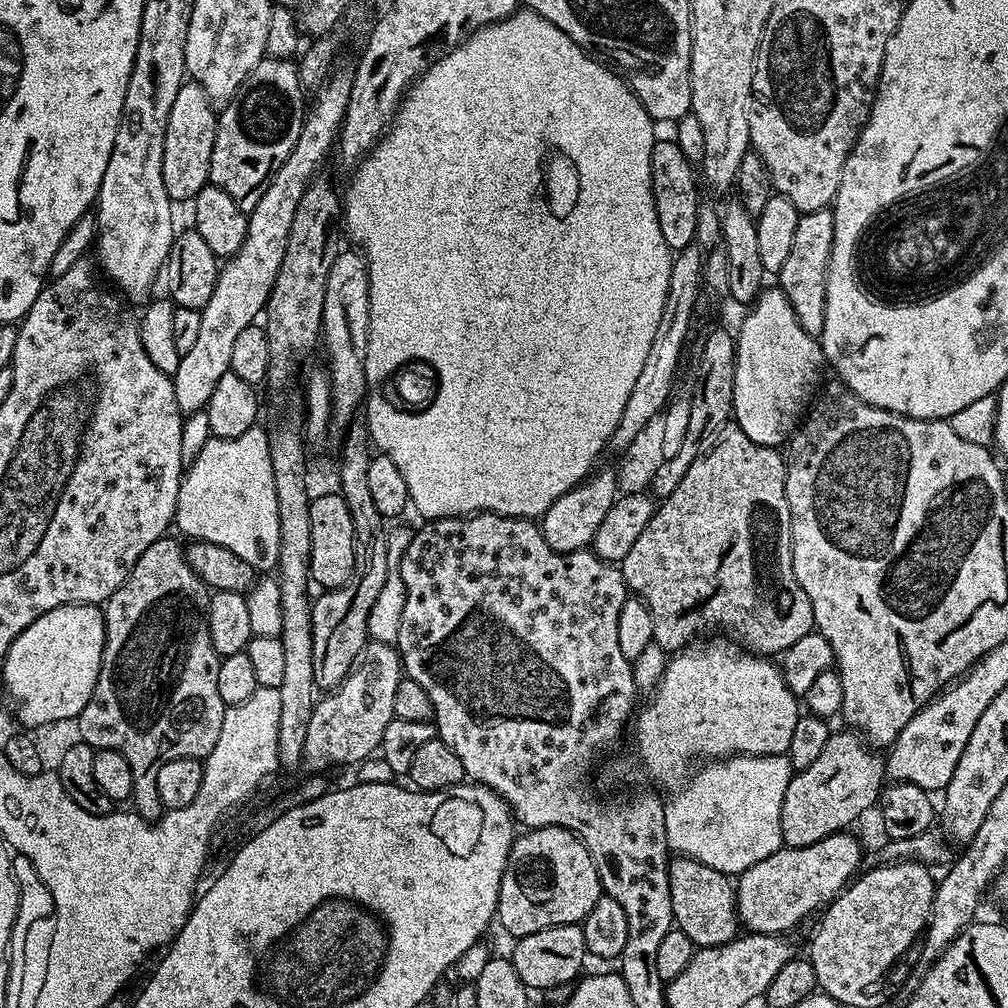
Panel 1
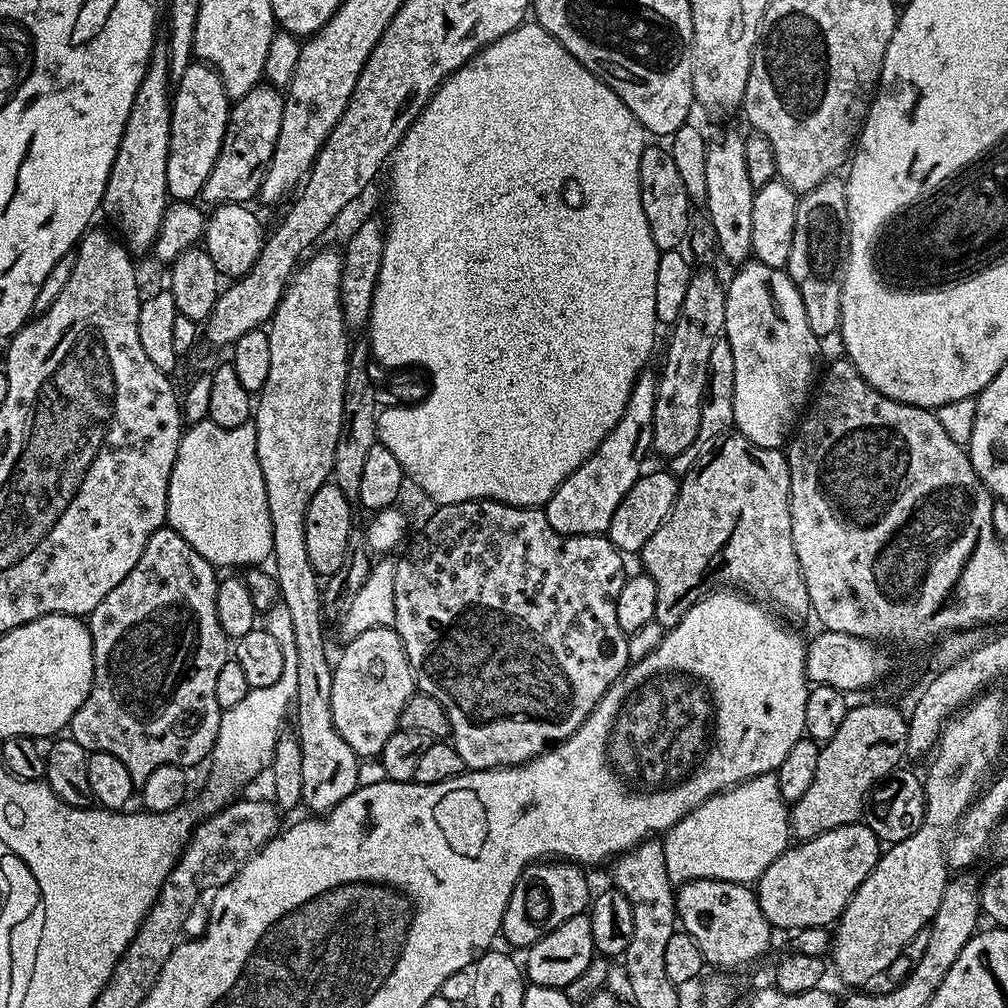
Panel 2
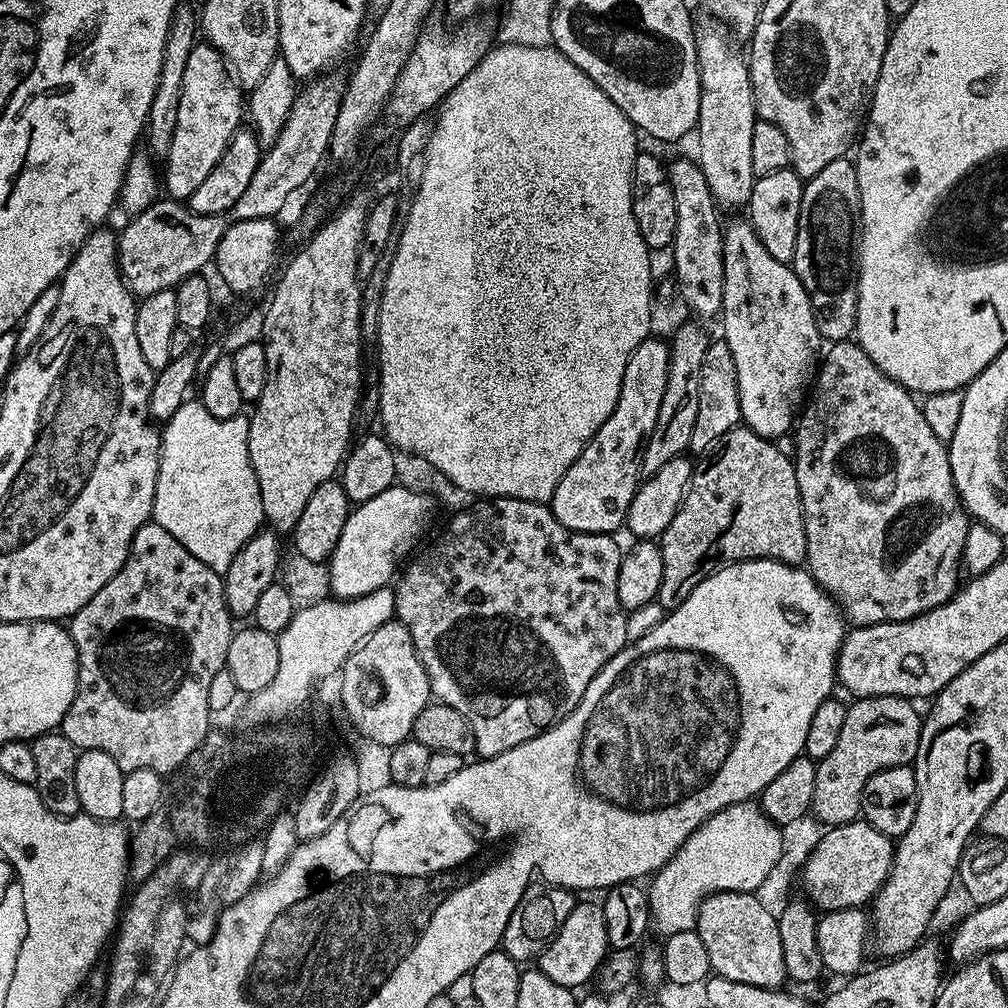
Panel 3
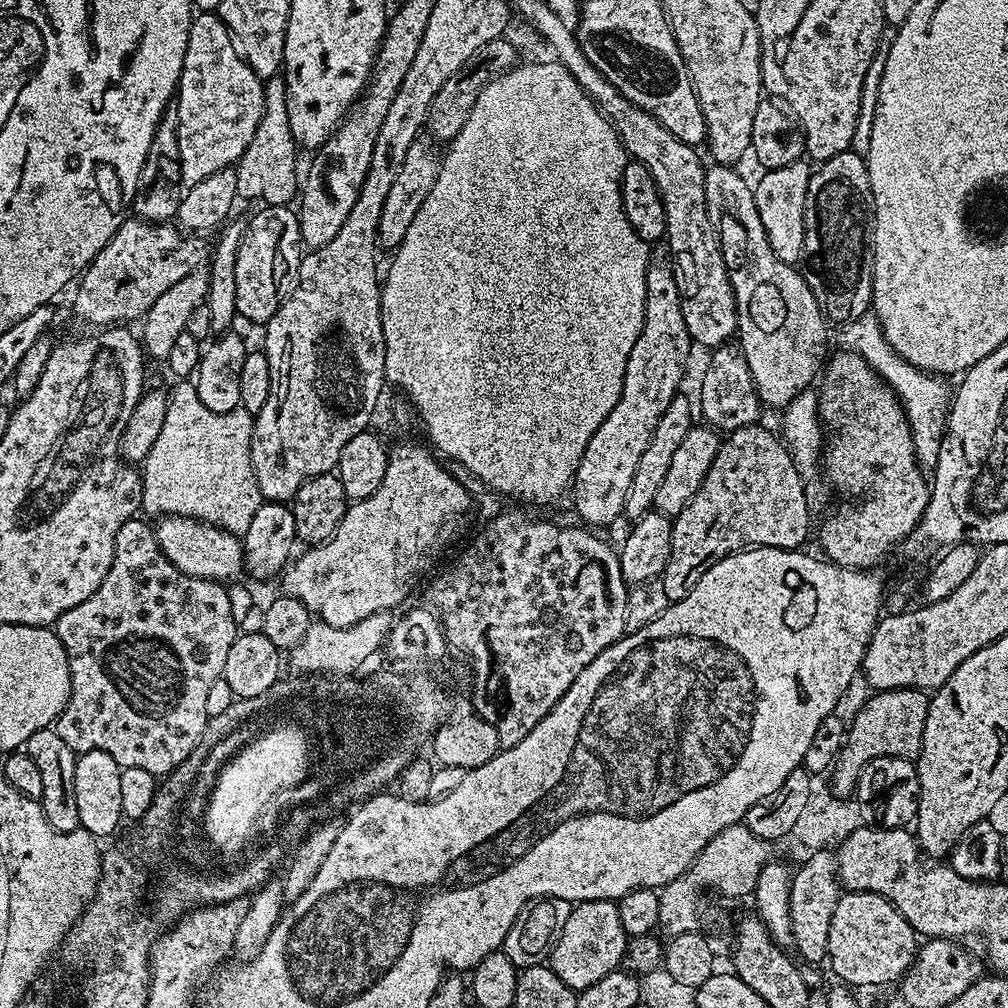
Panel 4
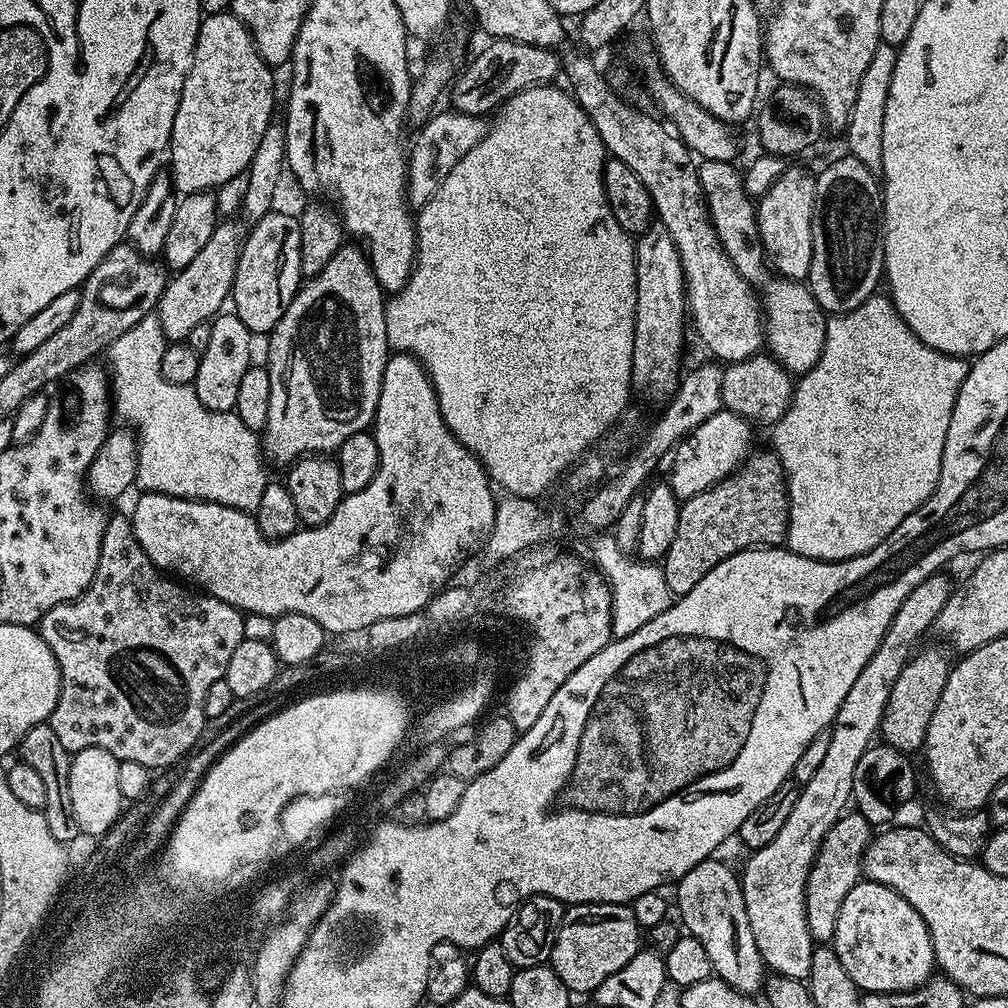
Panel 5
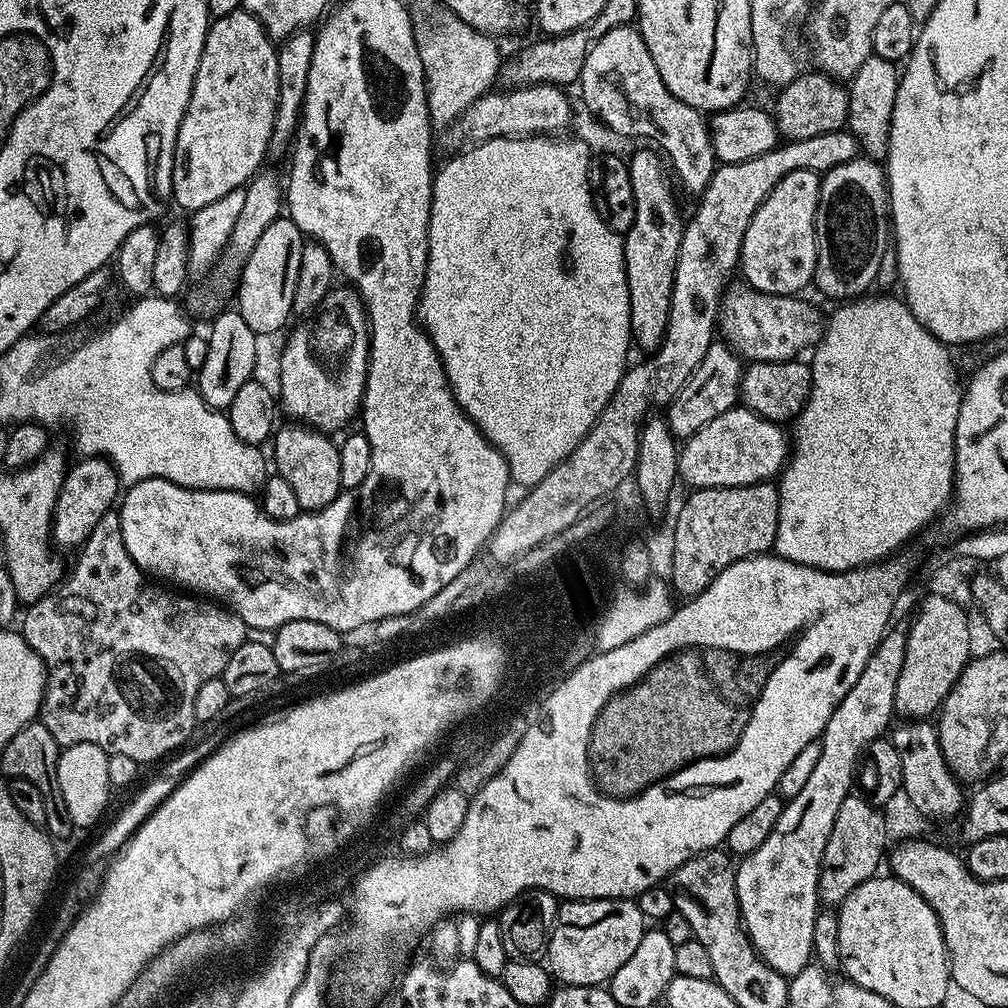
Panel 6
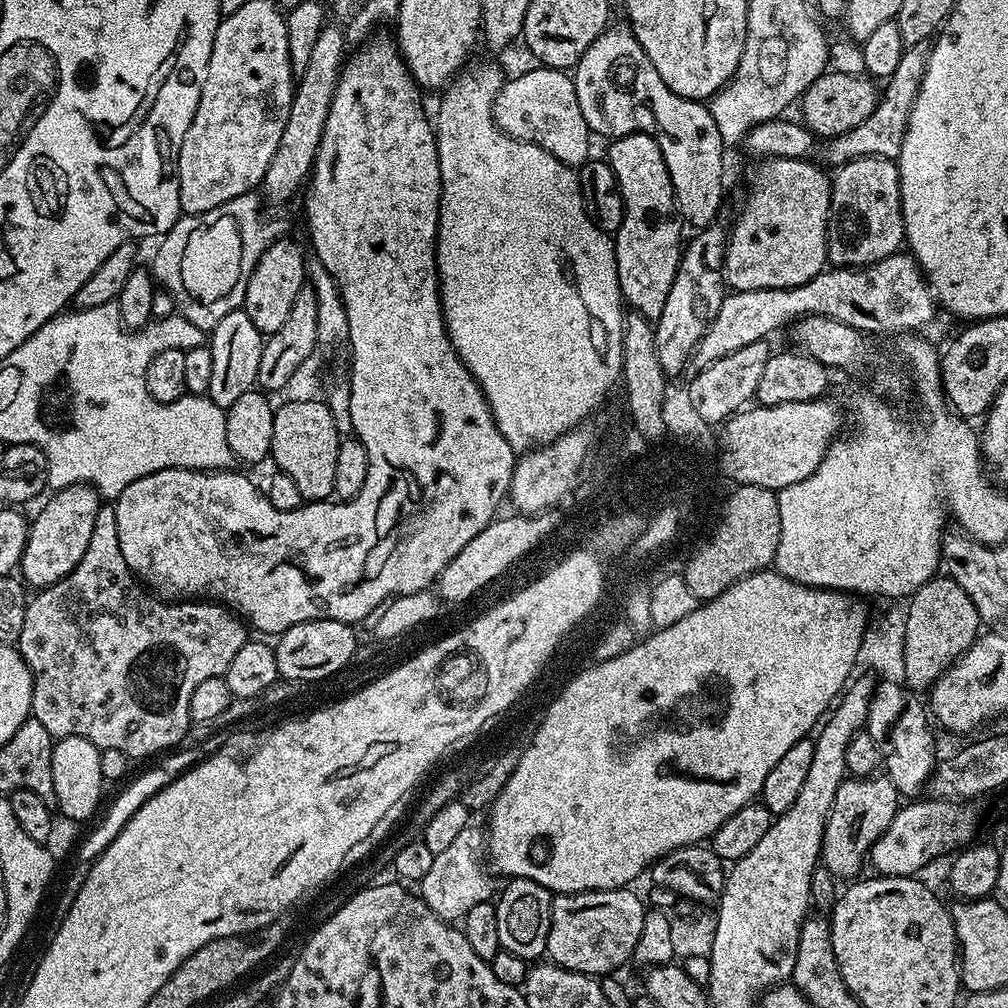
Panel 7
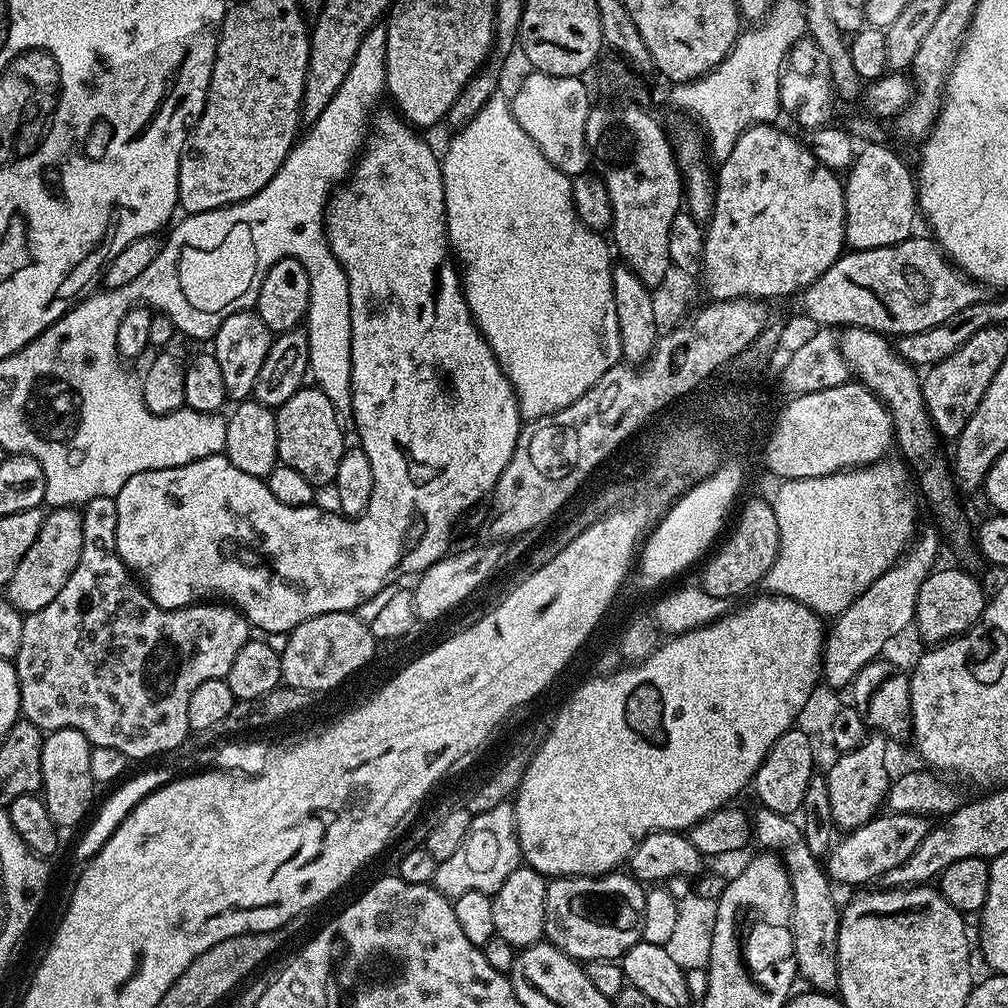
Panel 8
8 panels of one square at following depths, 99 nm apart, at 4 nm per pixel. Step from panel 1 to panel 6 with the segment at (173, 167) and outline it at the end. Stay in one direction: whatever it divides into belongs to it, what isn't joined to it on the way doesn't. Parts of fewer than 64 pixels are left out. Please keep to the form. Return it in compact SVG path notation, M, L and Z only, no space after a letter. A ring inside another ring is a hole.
M237 10L215 17L209 23L198 74L194 78L194 94L188 112L182 118L178 150L174 154L172 171L172 200L184 208L197 210L217 202L235 188L243 188L261 171L264 156L269 155L271 131L274 130L275 111L278 110L278 54L277 45L258 18Z

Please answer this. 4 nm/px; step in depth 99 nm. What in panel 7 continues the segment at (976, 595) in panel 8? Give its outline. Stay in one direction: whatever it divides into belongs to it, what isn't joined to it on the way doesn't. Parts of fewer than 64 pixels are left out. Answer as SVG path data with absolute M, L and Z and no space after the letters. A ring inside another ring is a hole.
M940 574L913 592L905 614L905 676L903 683L913 690L931 689L937 678L981 635L982 625L974 602L958 582Z

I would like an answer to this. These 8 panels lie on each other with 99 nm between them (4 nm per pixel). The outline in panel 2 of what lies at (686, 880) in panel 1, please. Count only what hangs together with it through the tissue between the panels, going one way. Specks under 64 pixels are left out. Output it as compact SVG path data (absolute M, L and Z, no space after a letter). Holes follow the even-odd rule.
M707 876L679 885L674 895L679 927L698 942L705 965L712 967L713 964L716 970L744 968L771 946L774 929L762 914L759 896L749 885L712 880Z

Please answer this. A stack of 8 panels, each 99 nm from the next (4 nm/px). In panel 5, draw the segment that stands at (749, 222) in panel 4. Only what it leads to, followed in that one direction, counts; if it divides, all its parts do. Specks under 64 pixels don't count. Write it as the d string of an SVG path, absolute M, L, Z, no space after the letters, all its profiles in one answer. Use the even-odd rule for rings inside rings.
M720 159L700 160L697 165L712 225L734 268L760 293L766 309L765 343L769 353L793 375L801 376L812 369L821 356L828 318L805 283L762 270L766 266L766 257L757 230L755 203L744 189L743 173L734 165L733 161Z

